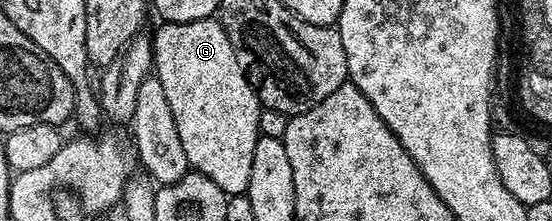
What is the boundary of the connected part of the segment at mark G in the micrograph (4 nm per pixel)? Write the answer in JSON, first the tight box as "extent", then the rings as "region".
{"extent":[152,17,260,196],"region":[[[217,17],[201,18],[191,22],[162,22],[159,30],[152,34],[154,43],[154,65],[153,73],[164,84],[164,93],[168,95],[168,104],[172,107],[172,116],[176,120],[176,132],[180,132],[180,144],[184,147],[184,156],[188,156],[188,164],[191,171],[208,176],[216,188],[220,188],[228,196],[245,194],[248,188],[248,180],[252,177],[252,152],[256,152],[256,140],[260,137],[258,133],[258,112],[260,103],[258,94],[252,88],[252,84],[246,78],[246,71],[238,63],[236,52],[232,48],[232,40],[228,40],[228,32],[224,32],[222,23]]]}

